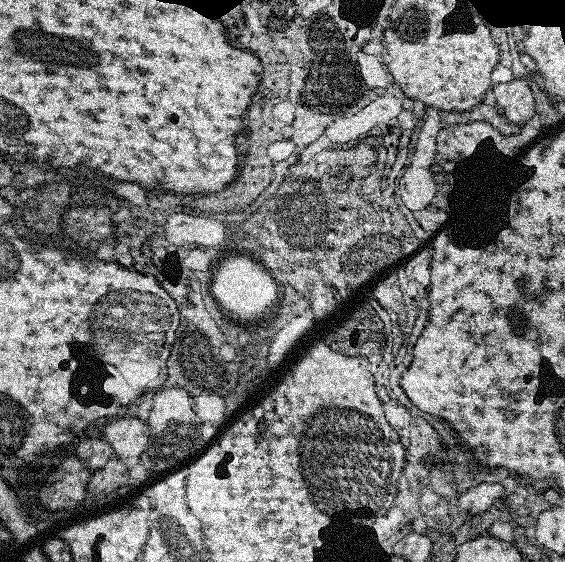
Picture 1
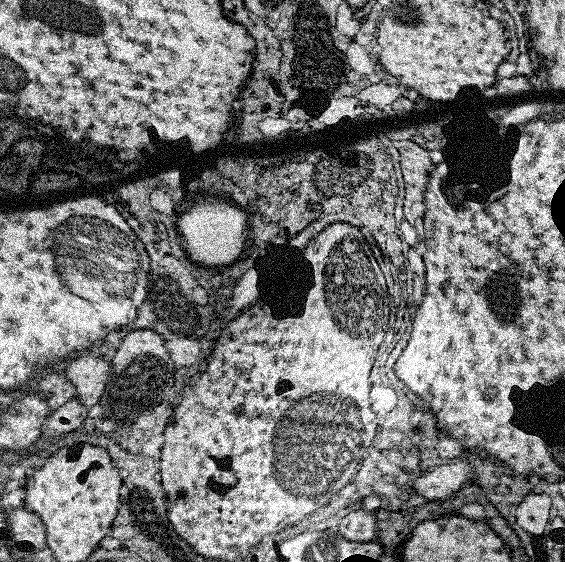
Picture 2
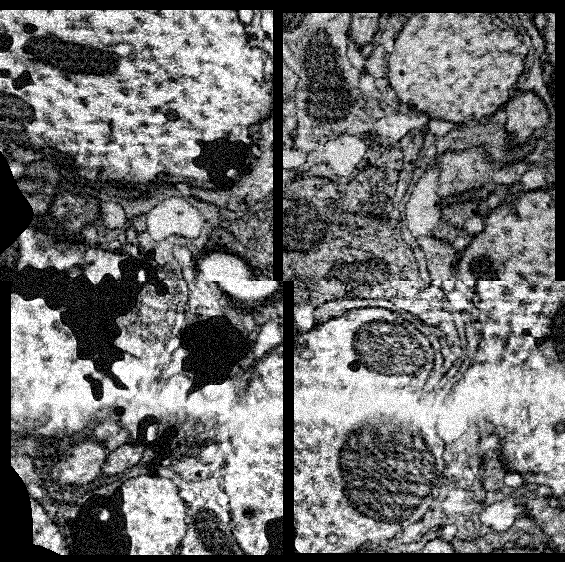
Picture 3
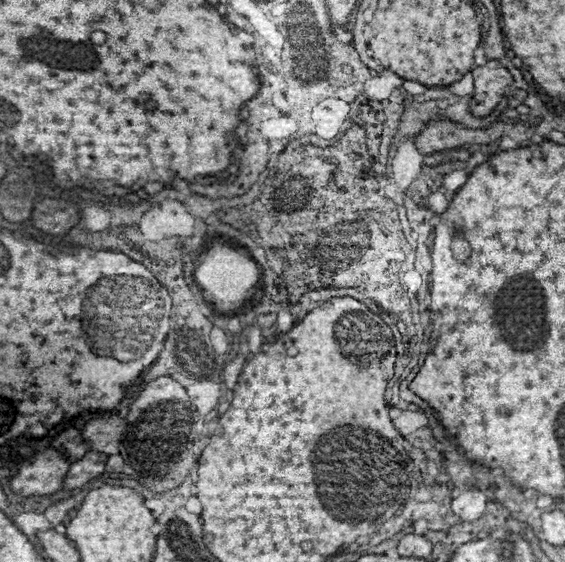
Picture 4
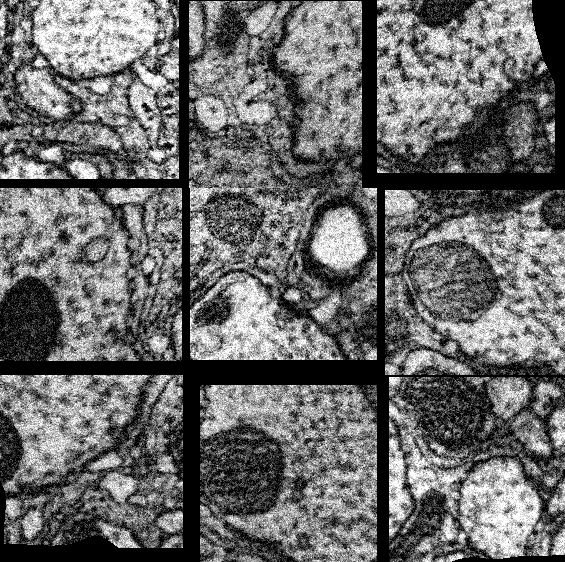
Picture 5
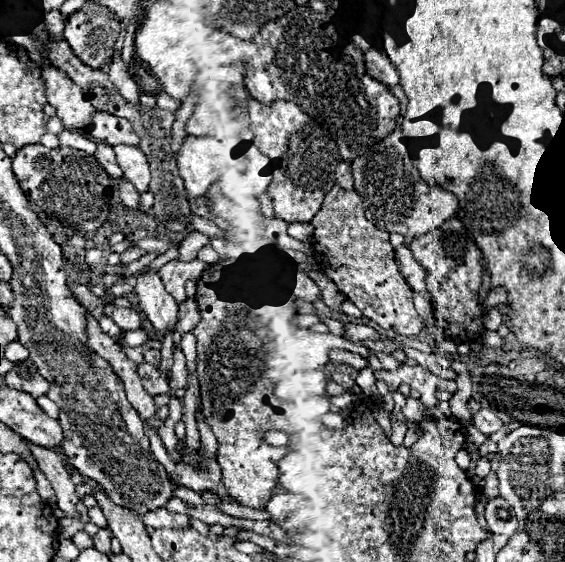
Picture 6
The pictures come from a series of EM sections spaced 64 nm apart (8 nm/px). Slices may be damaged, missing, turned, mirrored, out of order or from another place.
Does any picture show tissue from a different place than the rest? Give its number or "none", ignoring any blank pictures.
6

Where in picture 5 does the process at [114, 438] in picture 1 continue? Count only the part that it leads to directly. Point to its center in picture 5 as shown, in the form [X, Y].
[507, 394]

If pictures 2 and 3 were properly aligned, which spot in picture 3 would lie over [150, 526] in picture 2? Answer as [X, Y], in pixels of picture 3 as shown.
[218, 543]

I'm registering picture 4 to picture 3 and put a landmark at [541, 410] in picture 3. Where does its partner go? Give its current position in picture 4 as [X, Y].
[486, 396]

